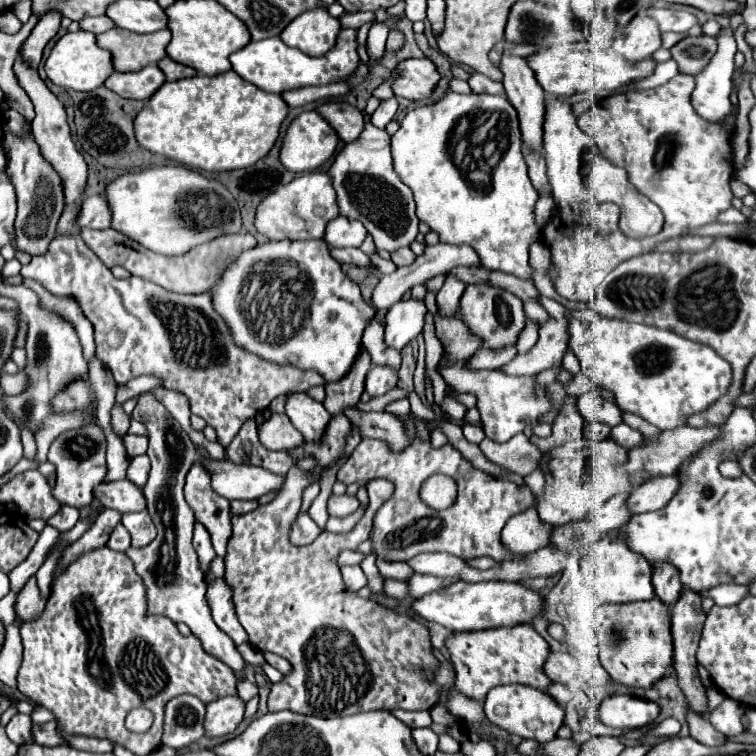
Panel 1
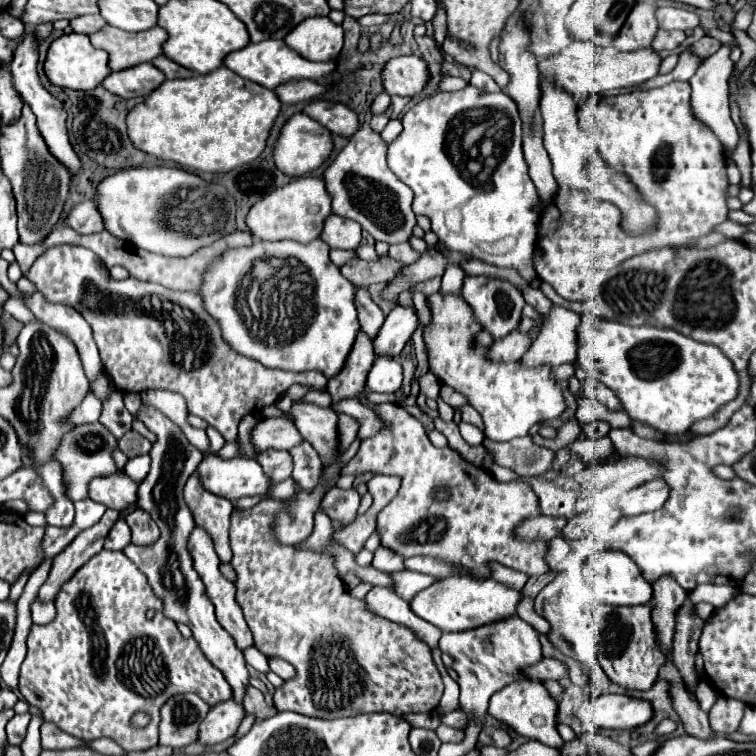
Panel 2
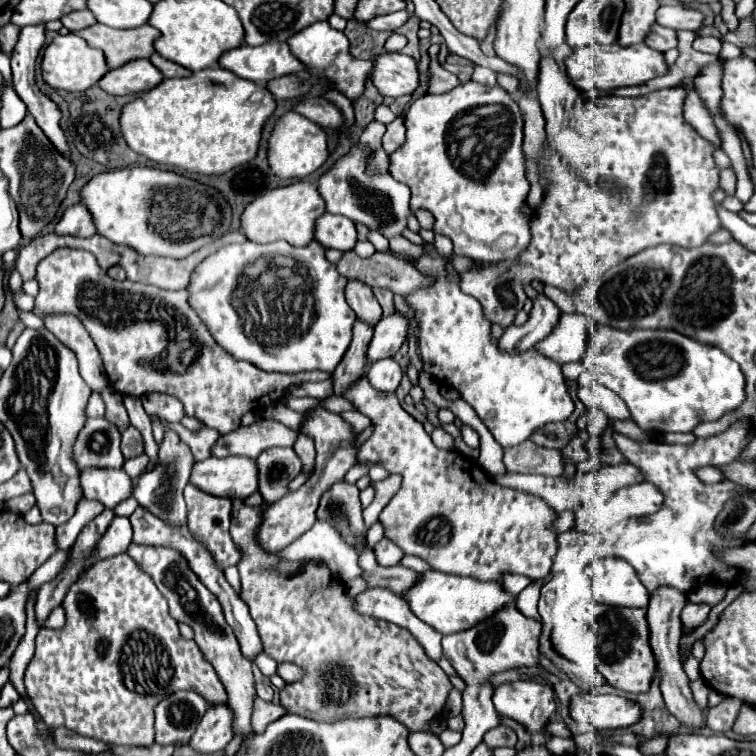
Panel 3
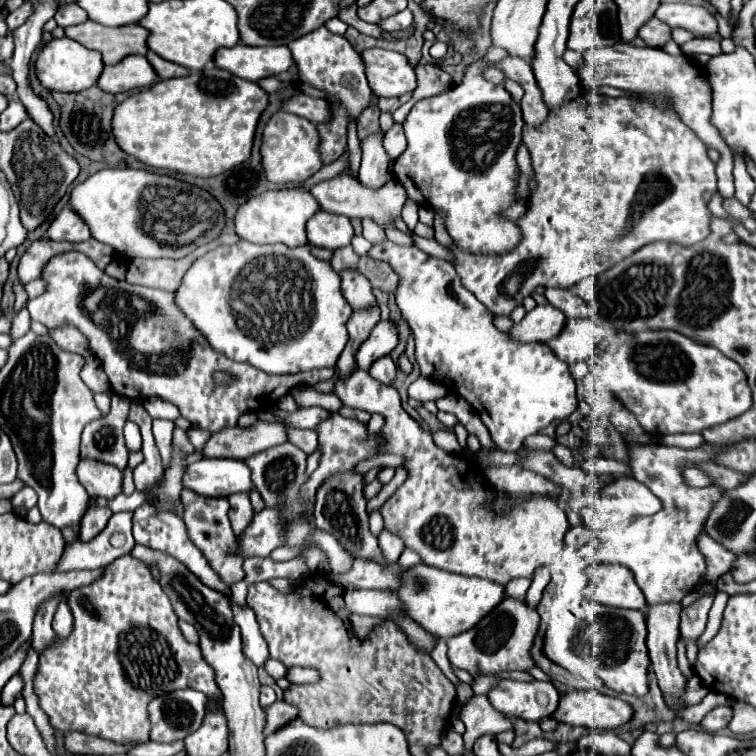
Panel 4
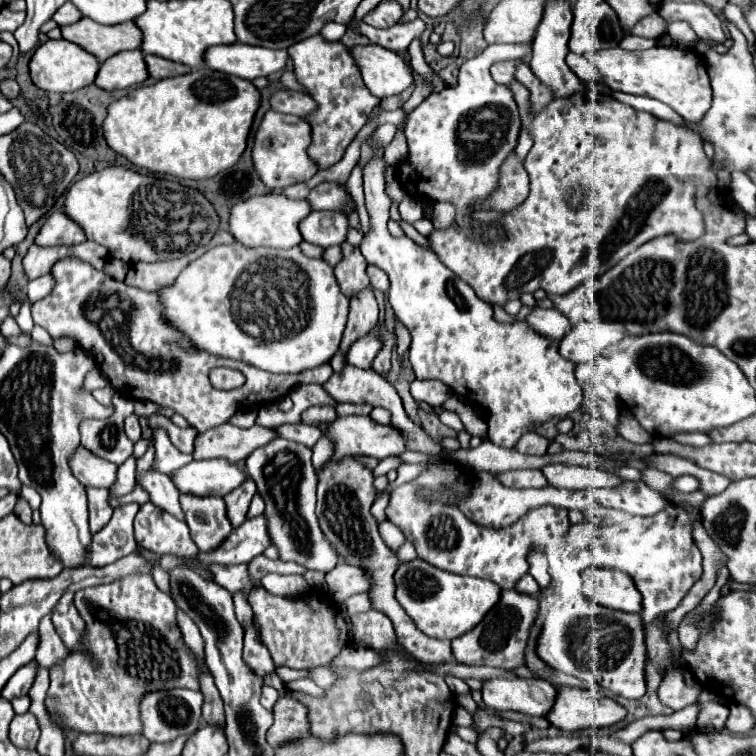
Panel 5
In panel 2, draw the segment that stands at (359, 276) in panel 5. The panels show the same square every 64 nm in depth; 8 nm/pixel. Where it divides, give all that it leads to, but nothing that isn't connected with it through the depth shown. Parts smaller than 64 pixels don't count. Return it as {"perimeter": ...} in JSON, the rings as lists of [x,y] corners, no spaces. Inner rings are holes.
{"perimeter":[[[358,288],[356,306],[360,308],[360,324],[362,324],[362,330],[366,332],[366,336],[372,336],[370,340],[374,342],[374,338],[376,338],[376,334],[378,334],[382,322],[384,322],[384,314],[382,314],[382,310],[370,300],[366,288]]]}

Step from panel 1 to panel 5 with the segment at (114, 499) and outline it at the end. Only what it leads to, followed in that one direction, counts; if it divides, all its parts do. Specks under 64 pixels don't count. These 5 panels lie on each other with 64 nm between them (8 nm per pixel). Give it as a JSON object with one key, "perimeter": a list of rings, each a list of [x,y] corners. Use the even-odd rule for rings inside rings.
{"perimeter":[[[82,446],[76,450],[76,456],[72,456],[72,472],[80,480],[80,484],[88,488],[92,486],[110,490],[112,484],[116,482],[116,470],[118,470],[116,464],[92,456],[92,452],[88,452]]]}

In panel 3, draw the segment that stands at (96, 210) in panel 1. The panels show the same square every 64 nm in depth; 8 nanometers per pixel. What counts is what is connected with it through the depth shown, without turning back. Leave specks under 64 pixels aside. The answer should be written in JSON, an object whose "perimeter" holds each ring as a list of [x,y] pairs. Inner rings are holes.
{"perimeter":[[[76,204],[76,206],[66,208],[66,212],[62,214],[54,232],[88,238],[88,236],[96,234],[96,226],[94,226],[94,218],[88,212],[88,208],[84,204]]]}

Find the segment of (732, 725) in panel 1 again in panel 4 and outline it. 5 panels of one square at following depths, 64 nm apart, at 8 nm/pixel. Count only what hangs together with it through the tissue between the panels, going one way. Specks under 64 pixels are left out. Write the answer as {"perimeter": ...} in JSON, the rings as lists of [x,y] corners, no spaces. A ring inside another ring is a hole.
{"perimeter":[[[716,706],[712,712],[708,712],[708,716],[704,716],[700,724],[710,732],[720,732],[728,728],[730,720],[732,720],[732,706]]]}

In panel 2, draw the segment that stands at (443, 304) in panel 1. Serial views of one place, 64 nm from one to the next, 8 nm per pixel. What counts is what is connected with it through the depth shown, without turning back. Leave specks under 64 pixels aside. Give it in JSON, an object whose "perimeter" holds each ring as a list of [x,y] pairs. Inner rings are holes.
{"perimeter":[[[448,266],[444,276],[442,276],[442,292],[458,296],[462,290],[462,282],[464,282],[462,268],[460,266]]]}

